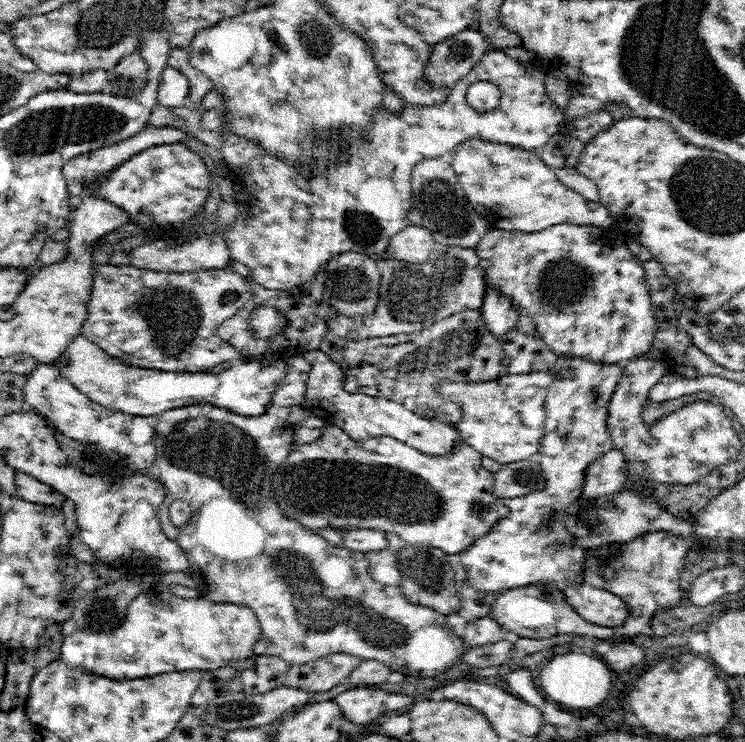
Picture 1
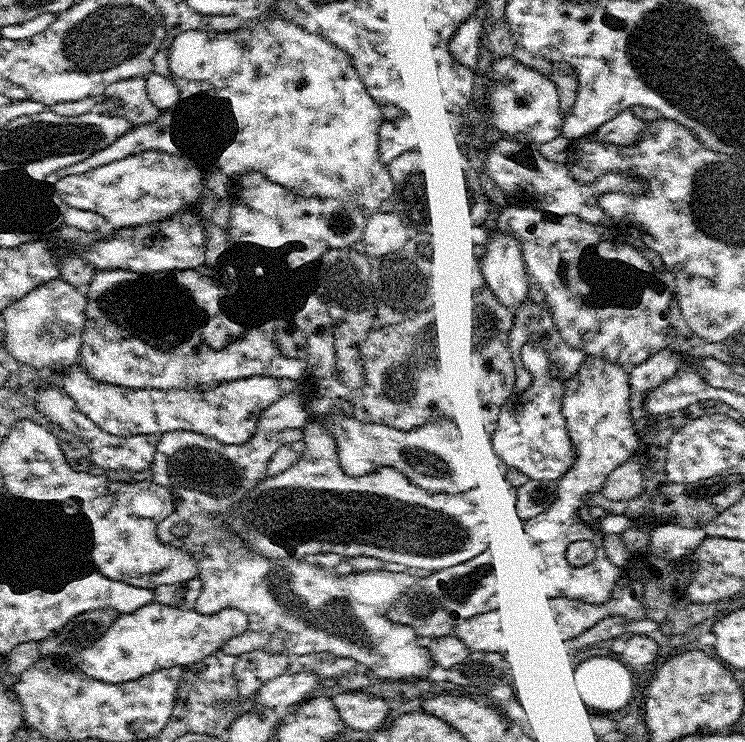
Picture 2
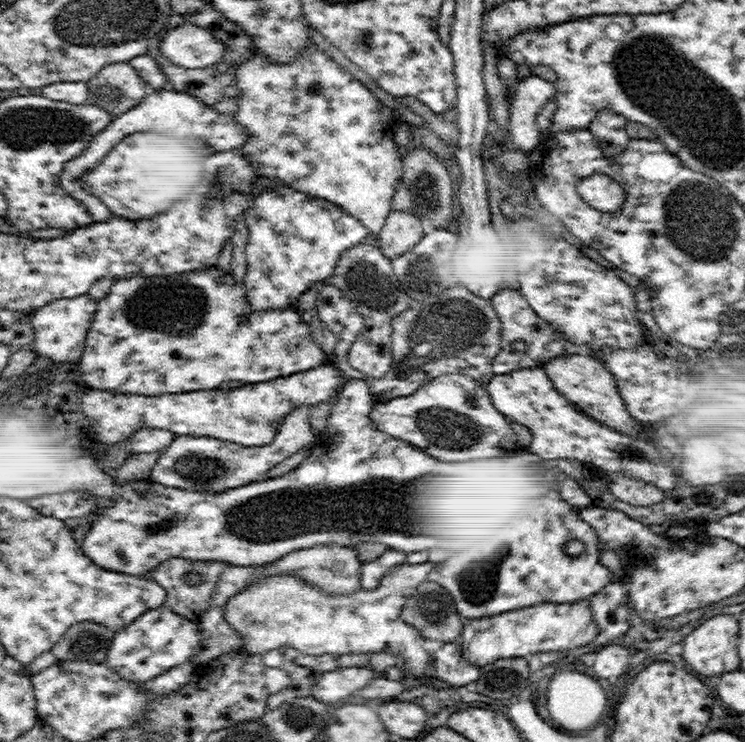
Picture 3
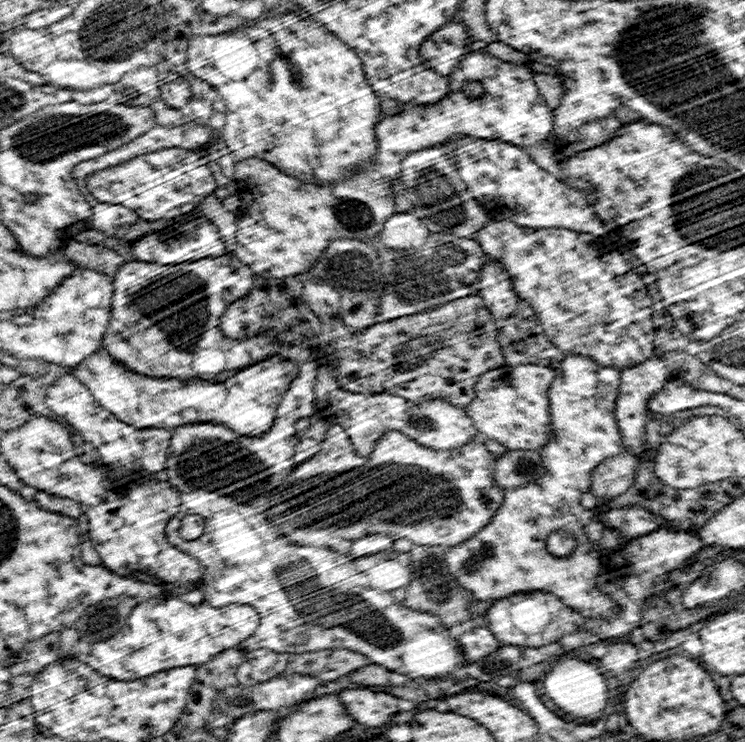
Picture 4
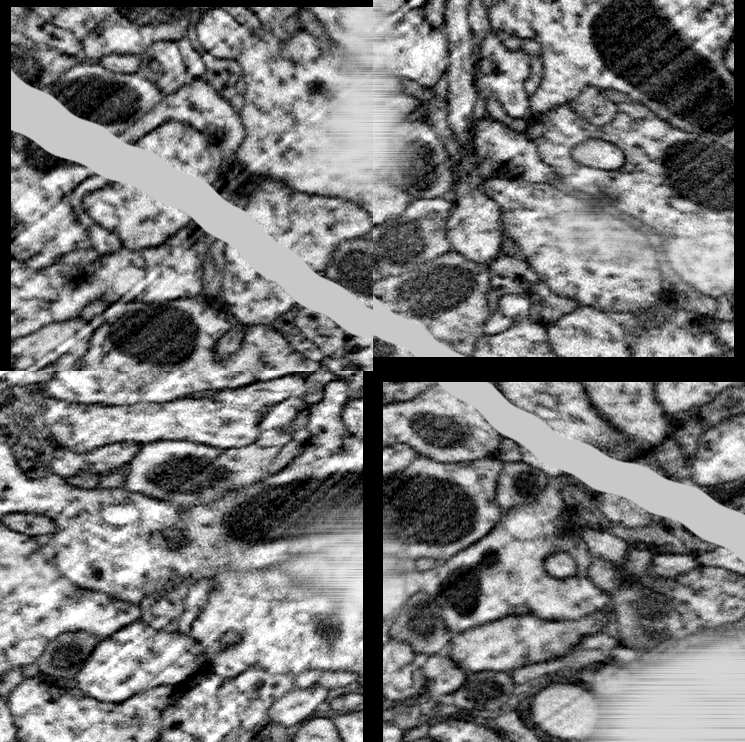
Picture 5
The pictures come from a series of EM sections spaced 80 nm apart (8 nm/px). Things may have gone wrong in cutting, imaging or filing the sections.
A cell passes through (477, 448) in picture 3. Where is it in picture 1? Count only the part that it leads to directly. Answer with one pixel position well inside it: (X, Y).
(364, 417)

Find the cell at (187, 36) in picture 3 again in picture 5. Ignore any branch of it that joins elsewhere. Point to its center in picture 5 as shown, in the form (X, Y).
(306, 109)

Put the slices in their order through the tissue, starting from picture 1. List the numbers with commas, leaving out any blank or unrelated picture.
1, 4, 2, 5, 3

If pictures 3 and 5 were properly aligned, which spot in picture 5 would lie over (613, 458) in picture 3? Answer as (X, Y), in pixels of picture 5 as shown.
(626, 453)

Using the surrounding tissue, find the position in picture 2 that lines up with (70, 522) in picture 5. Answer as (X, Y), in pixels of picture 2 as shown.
(106, 511)

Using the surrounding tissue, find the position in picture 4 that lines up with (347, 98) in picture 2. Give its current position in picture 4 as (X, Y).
(349, 101)

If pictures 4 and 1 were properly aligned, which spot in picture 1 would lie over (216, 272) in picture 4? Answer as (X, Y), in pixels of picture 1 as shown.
(214, 279)

